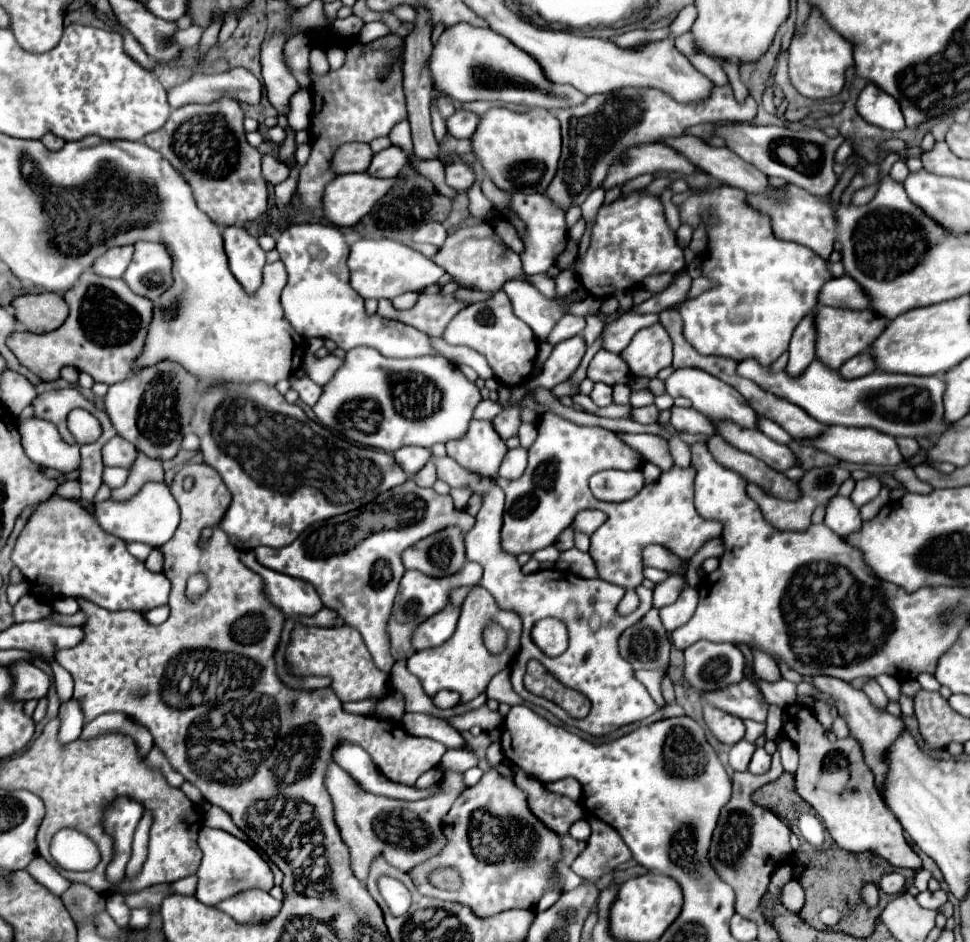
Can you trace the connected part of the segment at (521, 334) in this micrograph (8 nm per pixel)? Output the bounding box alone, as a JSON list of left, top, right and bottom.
[444,291,538,387]

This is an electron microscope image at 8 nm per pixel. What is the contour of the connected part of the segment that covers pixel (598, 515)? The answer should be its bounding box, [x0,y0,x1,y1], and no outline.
[572,509,606,535]

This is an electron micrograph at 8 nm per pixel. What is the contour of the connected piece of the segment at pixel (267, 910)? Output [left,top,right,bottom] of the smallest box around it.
[215,889,282,923]

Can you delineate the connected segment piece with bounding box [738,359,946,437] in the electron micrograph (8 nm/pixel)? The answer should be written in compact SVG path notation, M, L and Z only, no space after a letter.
M752 359L738 363L738 375L754 381L764 391L770 391L780 399L796 403L798 407L808 411L814 419L826 425L874 427L892 437L898 437L898 435L938 437L946 431L946 425L942 423L944 381L936 375L916 377L916 375L874 371L866 377L844 379L838 371L826 369L824 363L812 361L800 377L790 377L784 369L772 371L770 367L764 367Z

